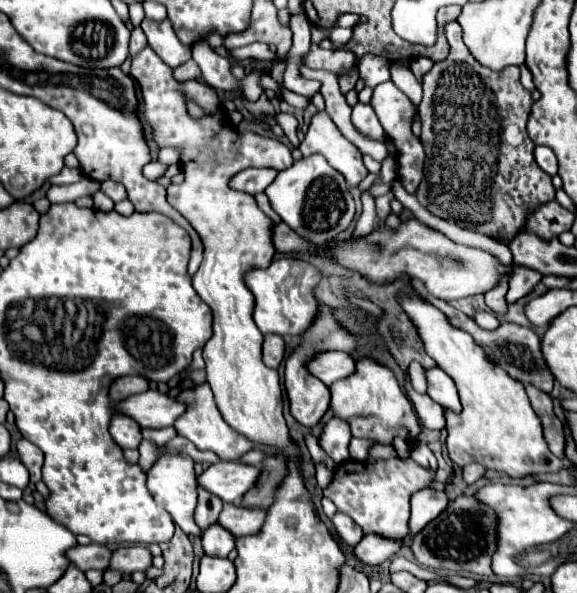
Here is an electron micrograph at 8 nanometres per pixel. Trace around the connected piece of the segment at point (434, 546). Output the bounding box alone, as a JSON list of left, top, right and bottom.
[410,497,496,577]

